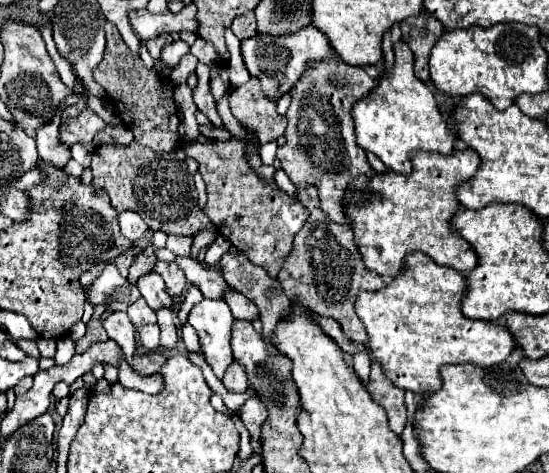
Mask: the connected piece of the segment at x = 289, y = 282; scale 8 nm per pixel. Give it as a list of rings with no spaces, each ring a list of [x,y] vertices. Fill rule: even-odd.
[[[316,187],[298,189],[298,201],[310,211],[310,217],[294,237],[294,249],[286,257],[278,273],[278,281],[290,299],[298,299],[298,303],[310,311],[316,311],[318,315],[336,319],[350,341],[368,343],[364,325],[354,309],[356,295],[360,291],[376,291],[386,287],[386,281],[382,275],[376,275],[376,271],[368,271],[368,267],[364,267],[364,259],[354,241],[354,231],[330,221],[324,215]]]

